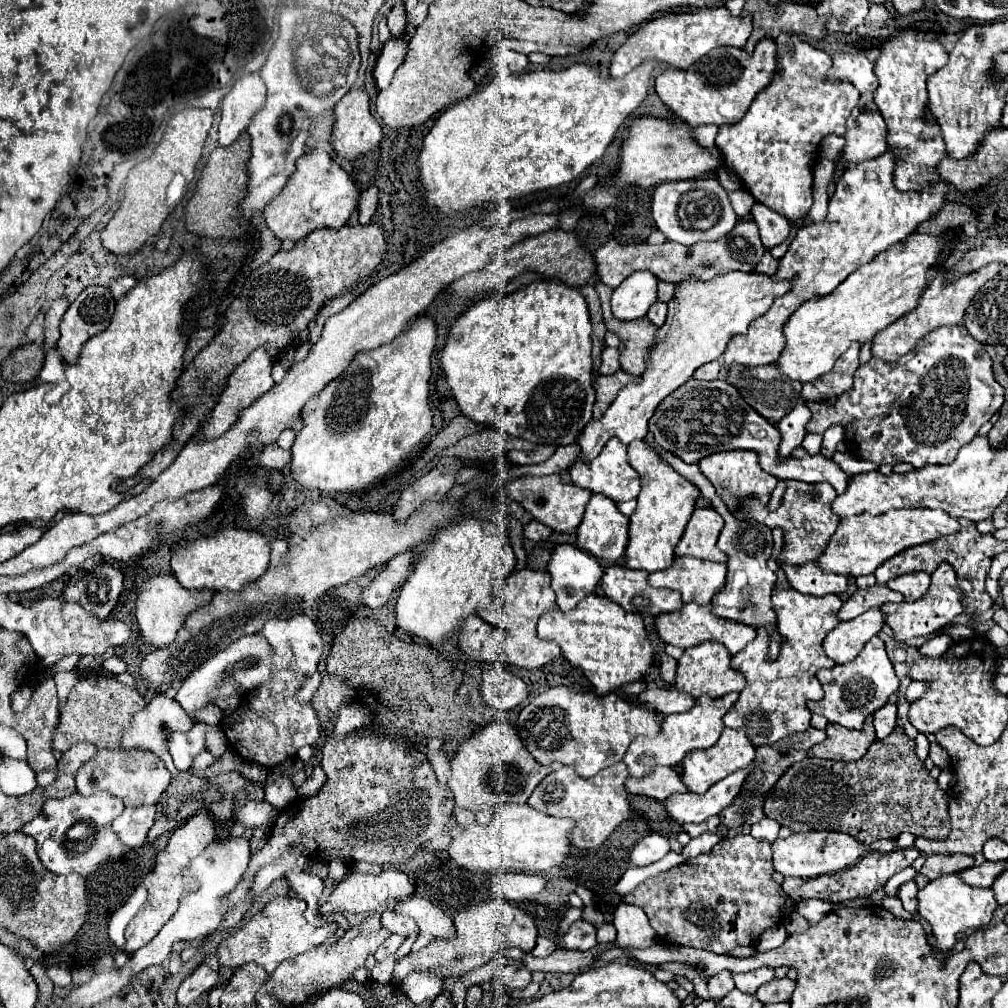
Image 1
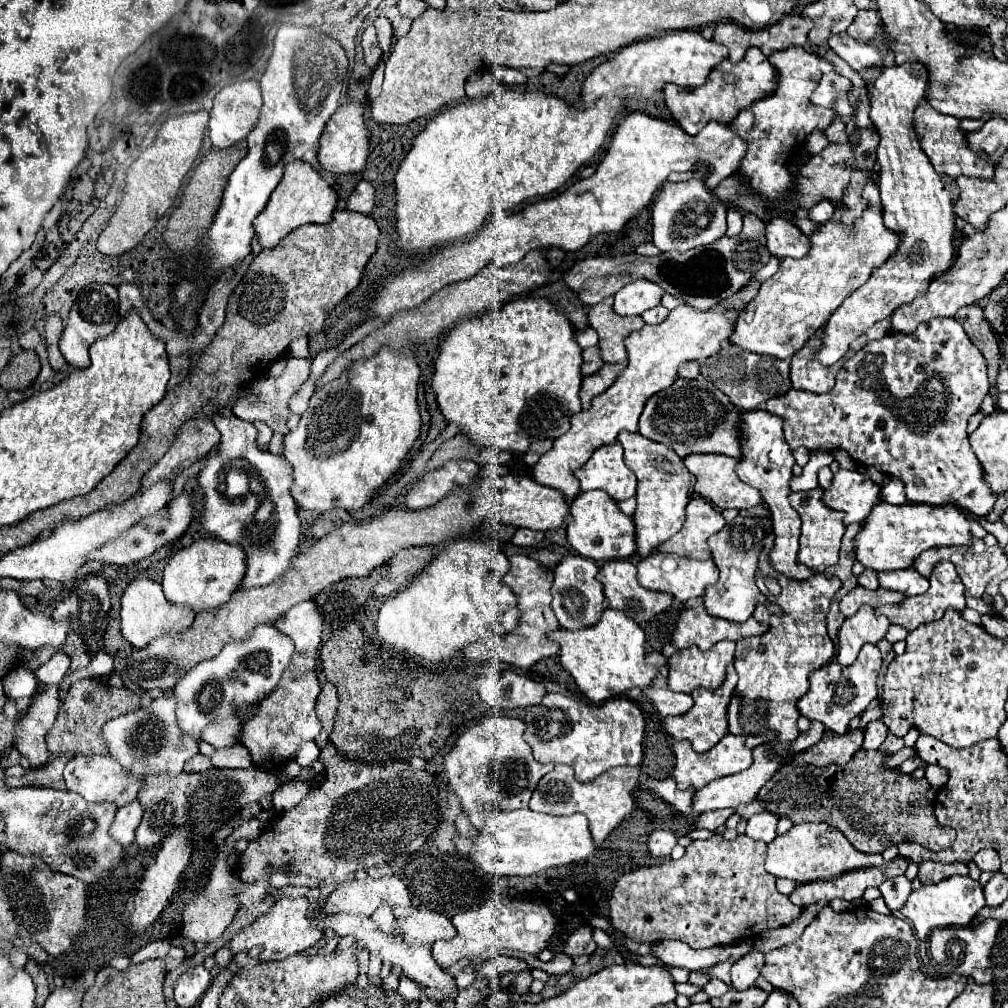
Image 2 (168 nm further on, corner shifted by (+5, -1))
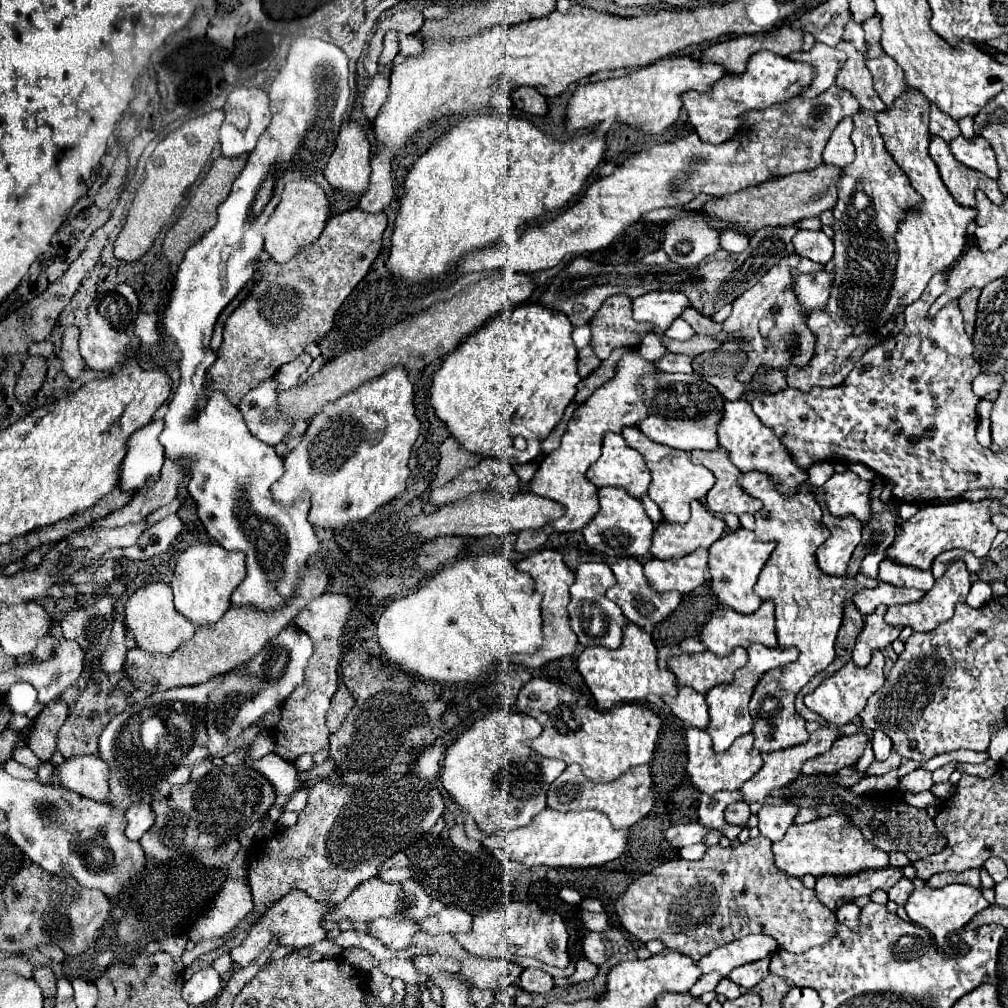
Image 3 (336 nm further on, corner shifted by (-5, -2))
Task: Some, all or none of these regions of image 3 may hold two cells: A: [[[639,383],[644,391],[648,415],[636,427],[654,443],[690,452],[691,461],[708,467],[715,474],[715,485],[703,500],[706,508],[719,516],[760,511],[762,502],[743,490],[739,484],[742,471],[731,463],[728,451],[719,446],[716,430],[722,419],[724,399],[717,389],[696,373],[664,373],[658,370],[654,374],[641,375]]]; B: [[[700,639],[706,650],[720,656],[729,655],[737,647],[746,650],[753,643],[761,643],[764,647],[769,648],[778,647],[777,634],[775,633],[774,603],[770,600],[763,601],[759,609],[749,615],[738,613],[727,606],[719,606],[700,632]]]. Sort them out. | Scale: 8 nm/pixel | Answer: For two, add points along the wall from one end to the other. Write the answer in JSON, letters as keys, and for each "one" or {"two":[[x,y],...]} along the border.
{"A":{"two":[[718,446],[712,450],[693,449],[689,451]]},"B":"one"}

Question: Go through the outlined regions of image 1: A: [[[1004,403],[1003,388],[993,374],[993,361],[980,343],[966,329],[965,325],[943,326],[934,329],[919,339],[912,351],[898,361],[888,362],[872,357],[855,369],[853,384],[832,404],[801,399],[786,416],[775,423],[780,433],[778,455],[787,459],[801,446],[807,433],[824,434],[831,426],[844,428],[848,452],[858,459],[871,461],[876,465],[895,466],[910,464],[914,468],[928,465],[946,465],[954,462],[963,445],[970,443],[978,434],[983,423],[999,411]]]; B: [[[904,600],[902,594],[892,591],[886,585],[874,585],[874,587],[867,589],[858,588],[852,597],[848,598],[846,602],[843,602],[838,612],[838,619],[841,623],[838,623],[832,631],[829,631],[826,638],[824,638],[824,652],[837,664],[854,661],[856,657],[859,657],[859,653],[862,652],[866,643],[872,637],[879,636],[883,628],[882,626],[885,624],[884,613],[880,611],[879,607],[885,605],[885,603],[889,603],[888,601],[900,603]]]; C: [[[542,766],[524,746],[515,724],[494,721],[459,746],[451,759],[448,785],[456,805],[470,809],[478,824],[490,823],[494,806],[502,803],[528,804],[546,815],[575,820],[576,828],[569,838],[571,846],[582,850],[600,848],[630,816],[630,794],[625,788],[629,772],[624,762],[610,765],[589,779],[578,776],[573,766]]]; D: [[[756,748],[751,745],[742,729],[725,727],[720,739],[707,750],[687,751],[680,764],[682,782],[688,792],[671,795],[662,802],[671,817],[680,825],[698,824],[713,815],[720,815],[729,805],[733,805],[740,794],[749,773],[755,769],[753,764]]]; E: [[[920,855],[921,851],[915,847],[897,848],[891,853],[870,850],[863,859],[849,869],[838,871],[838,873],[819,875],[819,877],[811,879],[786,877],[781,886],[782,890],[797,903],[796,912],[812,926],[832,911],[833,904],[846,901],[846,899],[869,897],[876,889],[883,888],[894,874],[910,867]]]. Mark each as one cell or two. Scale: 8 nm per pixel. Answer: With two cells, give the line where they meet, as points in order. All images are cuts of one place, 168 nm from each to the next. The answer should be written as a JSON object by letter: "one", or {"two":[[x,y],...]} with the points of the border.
{"A":{"two":[[805,402],[805,406],[810,412],[810,418],[804,427],[807,432]]},"B":{"two":[[878,608],[876,606],[870,607],[854,618],[841,622]]},"C":{"two":[[556,768],[536,786],[529,795],[527,803]]},"D":{"two":[[752,763],[749,762],[723,776],[702,793],[688,792]]},"E":{"two":[[797,903],[803,898],[818,898],[820,900],[828,900],[832,904]]}}

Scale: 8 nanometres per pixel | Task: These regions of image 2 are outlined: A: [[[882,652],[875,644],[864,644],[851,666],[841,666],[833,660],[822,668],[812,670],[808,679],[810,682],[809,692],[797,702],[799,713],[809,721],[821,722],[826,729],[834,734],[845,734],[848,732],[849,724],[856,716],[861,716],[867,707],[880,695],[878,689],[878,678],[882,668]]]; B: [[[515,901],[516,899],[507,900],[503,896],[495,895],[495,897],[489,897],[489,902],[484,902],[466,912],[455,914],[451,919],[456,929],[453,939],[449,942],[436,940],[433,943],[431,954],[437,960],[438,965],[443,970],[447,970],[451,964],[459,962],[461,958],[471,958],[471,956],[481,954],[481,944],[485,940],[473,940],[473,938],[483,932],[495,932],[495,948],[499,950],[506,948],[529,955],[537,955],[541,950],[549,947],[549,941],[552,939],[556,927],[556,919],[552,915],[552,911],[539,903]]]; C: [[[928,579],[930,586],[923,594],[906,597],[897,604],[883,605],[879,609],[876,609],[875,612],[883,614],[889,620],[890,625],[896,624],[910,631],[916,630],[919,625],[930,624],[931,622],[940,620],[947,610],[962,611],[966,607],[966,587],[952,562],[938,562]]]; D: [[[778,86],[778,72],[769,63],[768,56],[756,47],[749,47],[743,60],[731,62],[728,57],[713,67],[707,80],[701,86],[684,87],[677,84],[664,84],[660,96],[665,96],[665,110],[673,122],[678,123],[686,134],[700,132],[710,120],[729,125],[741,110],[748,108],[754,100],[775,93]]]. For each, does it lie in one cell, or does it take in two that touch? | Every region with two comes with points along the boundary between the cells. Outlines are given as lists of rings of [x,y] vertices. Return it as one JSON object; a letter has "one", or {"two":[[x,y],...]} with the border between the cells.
{"A":"one","B":"one","C":"one","D":"one"}

